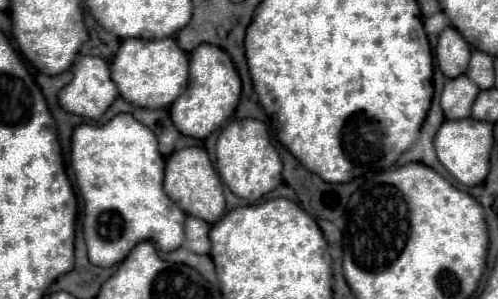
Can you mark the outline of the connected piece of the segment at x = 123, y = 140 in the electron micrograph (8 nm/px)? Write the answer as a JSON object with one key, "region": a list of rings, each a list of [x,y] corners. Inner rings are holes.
{"region":[[[121,113],[105,125],[79,125],[71,137],[71,165],[75,169],[77,185],[85,201],[83,235],[89,253],[89,261],[99,267],[111,267],[121,263],[127,253],[141,241],[155,243],[161,251],[175,251],[183,243],[185,213],[163,191],[165,157],[159,153],[157,137],[149,127],[139,123],[133,115]]]}

